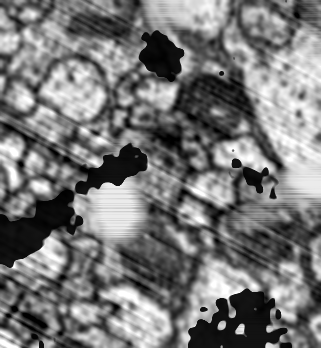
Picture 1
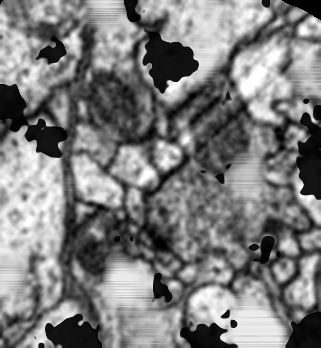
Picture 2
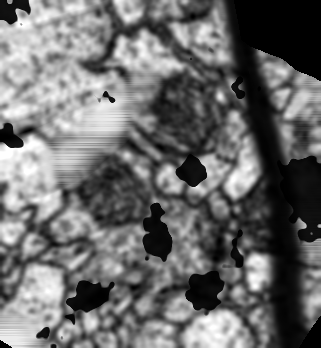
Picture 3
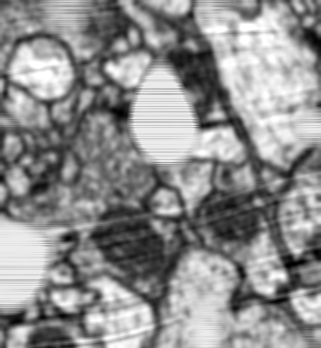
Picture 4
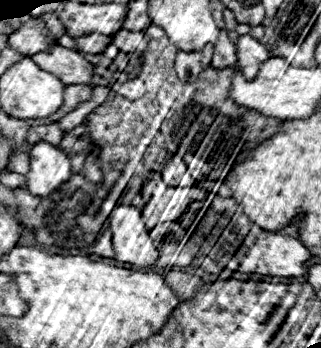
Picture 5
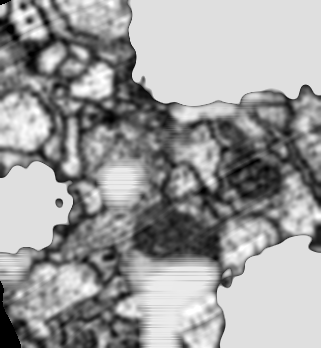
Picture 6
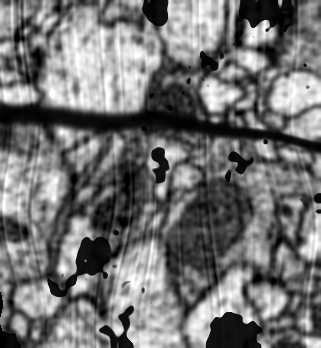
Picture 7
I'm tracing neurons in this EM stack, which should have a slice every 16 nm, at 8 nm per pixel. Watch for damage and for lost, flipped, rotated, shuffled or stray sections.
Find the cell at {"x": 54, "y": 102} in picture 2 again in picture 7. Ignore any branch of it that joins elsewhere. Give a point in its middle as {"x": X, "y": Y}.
{"x": 82, "y": 155}

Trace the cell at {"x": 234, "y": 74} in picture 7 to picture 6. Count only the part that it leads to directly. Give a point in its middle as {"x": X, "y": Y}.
{"x": 72, "y": 67}

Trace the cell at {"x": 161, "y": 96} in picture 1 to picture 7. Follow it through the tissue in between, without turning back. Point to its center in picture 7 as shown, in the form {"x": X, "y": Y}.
{"x": 218, "y": 97}

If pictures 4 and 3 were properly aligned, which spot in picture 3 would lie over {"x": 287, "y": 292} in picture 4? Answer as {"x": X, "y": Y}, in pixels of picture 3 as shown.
{"x": 131, "y": 26}

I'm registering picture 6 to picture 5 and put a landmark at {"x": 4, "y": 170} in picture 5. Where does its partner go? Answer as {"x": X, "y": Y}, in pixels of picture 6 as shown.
{"x": 69, "y": 53}

